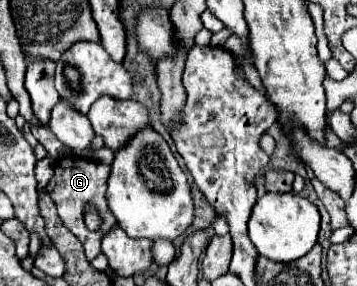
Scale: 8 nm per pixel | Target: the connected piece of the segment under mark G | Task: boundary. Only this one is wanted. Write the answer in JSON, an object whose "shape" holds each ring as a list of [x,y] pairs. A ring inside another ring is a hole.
{"shape":[[[67,157],[63,161],[59,161],[55,165],[55,173],[53,173],[53,179],[47,187],[55,207],[57,207],[57,213],[63,221],[63,225],[75,233],[75,237],[79,237],[79,241],[83,243],[83,249],[85,249],[85,257],[89,261],[93,261],[99,253],[101,253],[101,239],[103,239],[103,233],[109,231],[109,227],[115,227],[115,217],[111,215],[111,209],[107,207],[107,199],[105,199],[105,189],[107,189],[107,179],[109,179],[109,173],[111,173],[111,167],[109,165],[103,165],[103,163],[97,163],[97,161],[85,161],[85,159],[79,159],[79,157]],[[85,203],[93,203],[101,217],[103,217],[103,225],[99,231],[89,231],[85,227],[85,221],[83,221],[83,207]]]}

